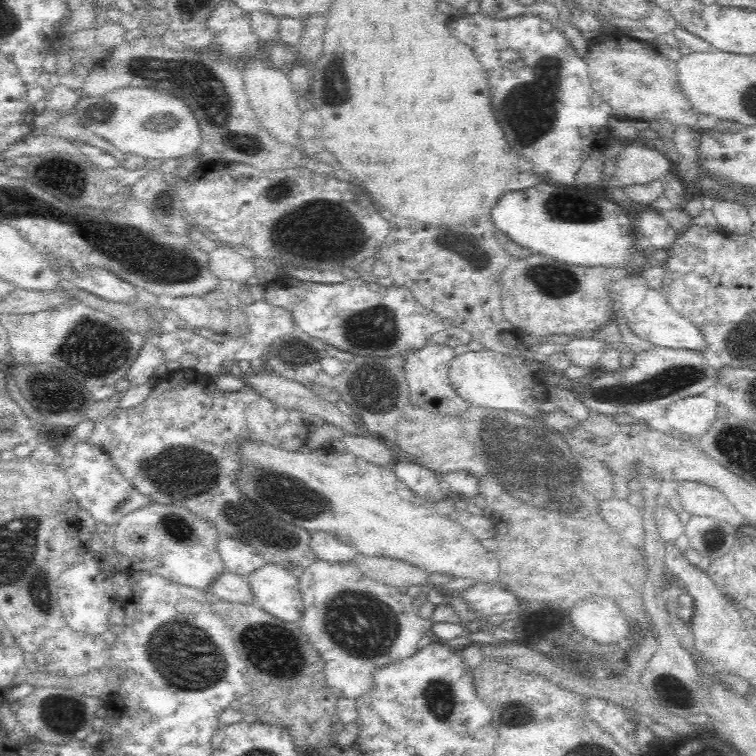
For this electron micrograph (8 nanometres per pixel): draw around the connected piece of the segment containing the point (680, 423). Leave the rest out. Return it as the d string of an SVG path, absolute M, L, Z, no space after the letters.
M690 396L686 400L676 400L672 408L668 410L668 420L674 430L690 436L700 438L708 434L714 426L714 422L723 415L722 408L717 399L710 396Z

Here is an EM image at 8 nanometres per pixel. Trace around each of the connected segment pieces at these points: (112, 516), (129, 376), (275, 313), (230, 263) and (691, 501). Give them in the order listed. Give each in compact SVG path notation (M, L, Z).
M68 437L58 446L58 454L62 456L61 464L66 470L74 500L80 508L88 510L98 524L113 527L123 516L150 503L116 470L109 456L99 446L90 444L89 440L74 440Z
M145 341L136 362L130 366L128 373L126 373L125 379L130 387L153 383L155 381L154 372L156 372L156 368L162 366L162 363L163 360L158 347Z
M263 300L252 302L242 308L247 327L240 337L223 335L220 348L222 354L233 362L247 360L255 365L262 358L262 352L272 344L273 339L290 334L295 324L291 314L283 308L272 306Z
M213 244L211 248L216 248L216 250L207 250L207 252L212 252L208 256L207 267L208 270L219 280L222 278L228 278L228 280L242 280L240 276L240 266L252 274L252 264L248 260L242 260L242 256L234 254L232 250L228 250L227 247L221 247L221 244Z
M682 482L678 494L684 510L692 516L708 516L714 520L728 522L737 530L745 525L744 517L740 518L736 508L716 488L698 482Z

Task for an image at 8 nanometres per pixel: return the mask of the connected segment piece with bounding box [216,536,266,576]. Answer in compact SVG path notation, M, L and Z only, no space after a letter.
M226 536L220 538L216 550L222 558L224 568L230 572L236 572L236 574L246 576L266 565L266 562L258 554L254 554L248 546L244 546L242 542L238 542L234 538L226 538Z

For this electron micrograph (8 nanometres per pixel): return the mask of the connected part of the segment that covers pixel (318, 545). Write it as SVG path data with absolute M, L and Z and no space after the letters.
M314 531L310 534L310 547L318 556L318 560L329 563L348 563L355 558L355 547L349 544L342 544L338 538L334 538L332 534L326 531Z

